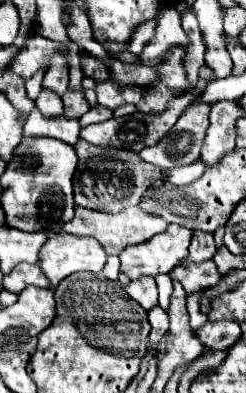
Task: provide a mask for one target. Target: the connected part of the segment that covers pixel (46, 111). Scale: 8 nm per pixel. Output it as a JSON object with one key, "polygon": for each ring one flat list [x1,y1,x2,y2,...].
{"polygon":[[42,88,42,94,36,98,36,108,40,108,44,116,62,116,64,112,60,96,48,88]]}

